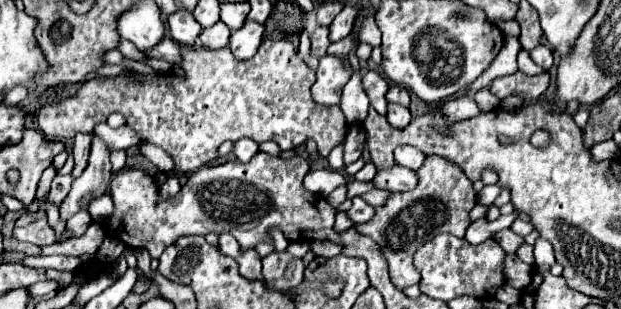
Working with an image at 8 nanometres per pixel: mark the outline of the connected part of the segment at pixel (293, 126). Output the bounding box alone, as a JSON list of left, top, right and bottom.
[38,38,348,172]

